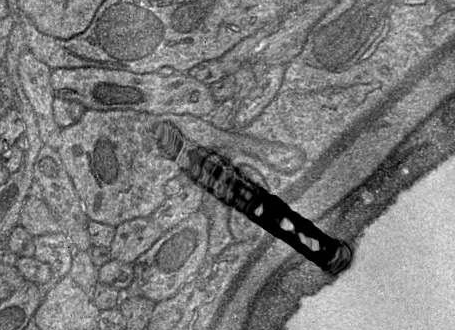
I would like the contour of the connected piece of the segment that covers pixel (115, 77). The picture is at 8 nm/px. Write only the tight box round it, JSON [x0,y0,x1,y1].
[51,67,218,122]

